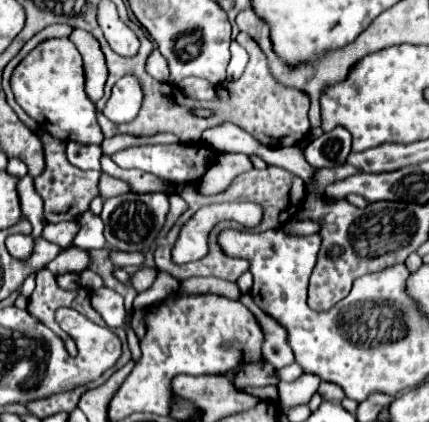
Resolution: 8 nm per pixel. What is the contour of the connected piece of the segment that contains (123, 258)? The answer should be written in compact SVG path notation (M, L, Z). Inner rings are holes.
M110 250L110 260L116 268L124 268L124 266L142 266L144 256L140 252L118 252L118 250Z

